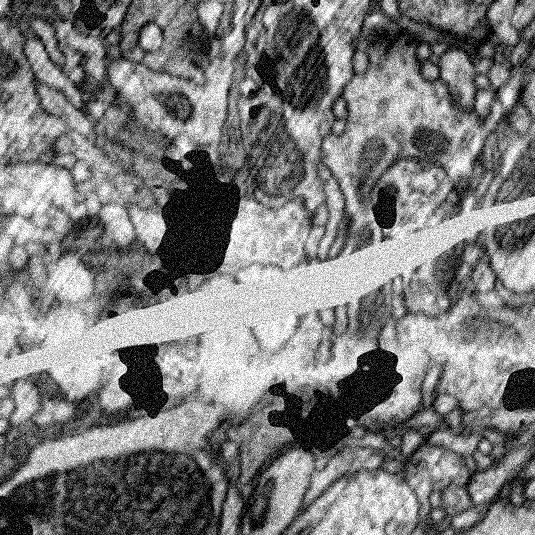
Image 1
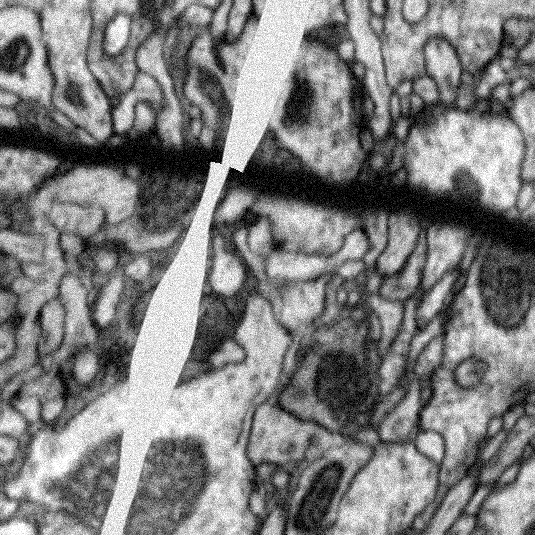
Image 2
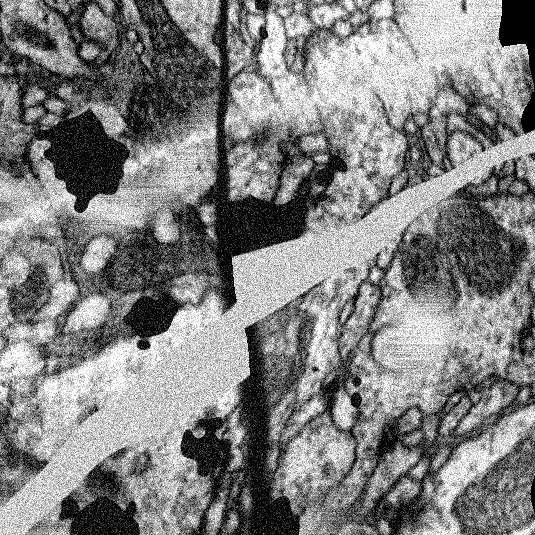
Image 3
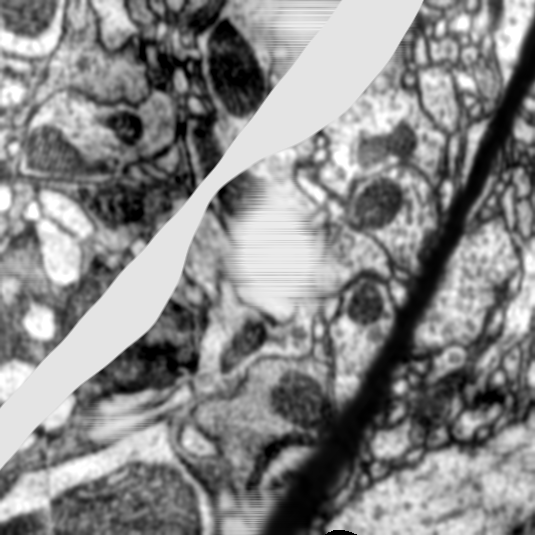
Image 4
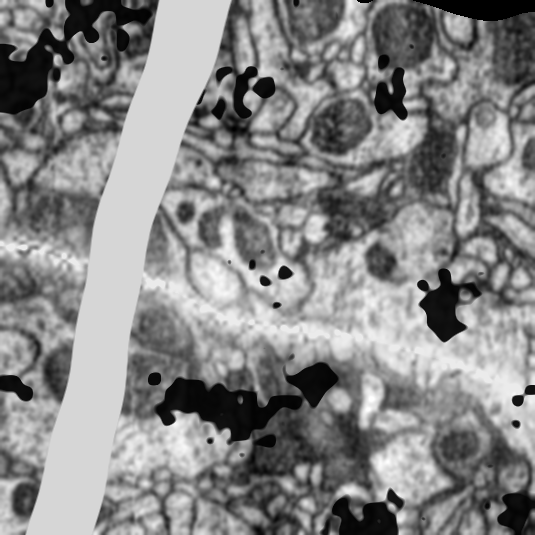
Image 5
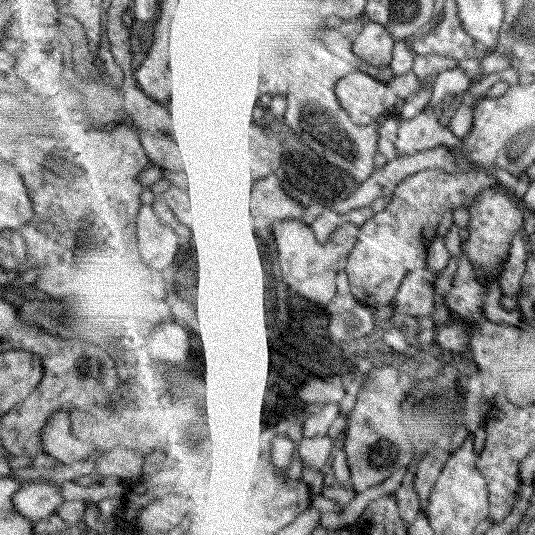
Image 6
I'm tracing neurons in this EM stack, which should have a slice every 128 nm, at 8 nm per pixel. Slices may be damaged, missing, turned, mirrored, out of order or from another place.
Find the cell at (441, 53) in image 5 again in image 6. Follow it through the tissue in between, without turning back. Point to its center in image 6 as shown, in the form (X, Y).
(397, 8)

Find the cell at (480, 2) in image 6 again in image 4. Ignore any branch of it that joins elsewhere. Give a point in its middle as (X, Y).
(438, 97)

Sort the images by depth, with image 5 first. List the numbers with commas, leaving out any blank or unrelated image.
5, 6, 3, 2, 1, 4

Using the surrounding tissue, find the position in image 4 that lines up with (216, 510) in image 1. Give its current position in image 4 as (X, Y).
(214, 510)

